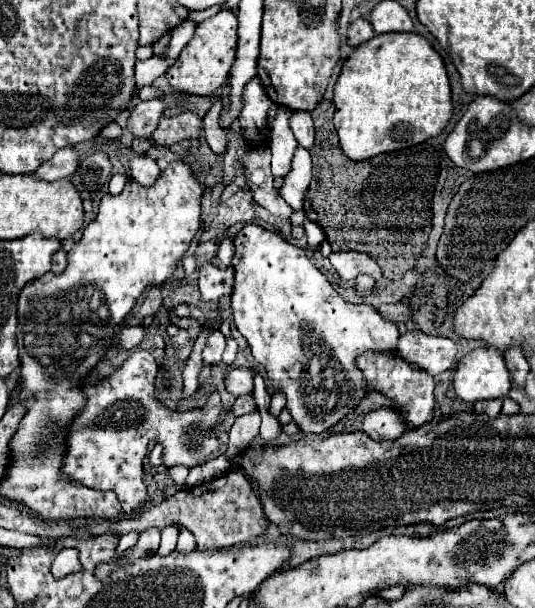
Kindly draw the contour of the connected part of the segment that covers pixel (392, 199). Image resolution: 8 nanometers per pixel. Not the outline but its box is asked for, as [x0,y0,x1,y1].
[304,99,470,279]

